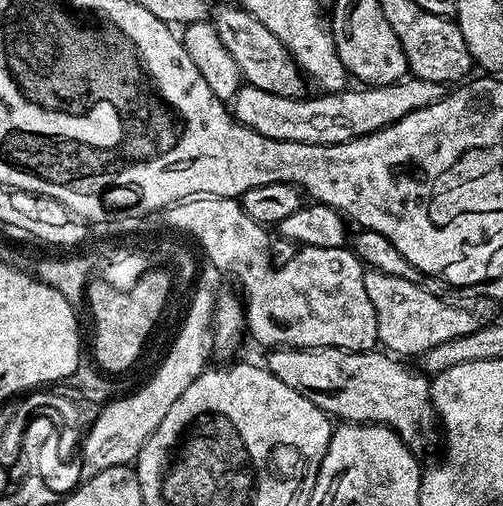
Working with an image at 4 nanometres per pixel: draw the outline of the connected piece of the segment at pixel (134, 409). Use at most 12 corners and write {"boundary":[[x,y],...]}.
{"boundary":[[200,288],[160,369],[96,416],[84,480],[128,466],[209,363],[213,293]]}

